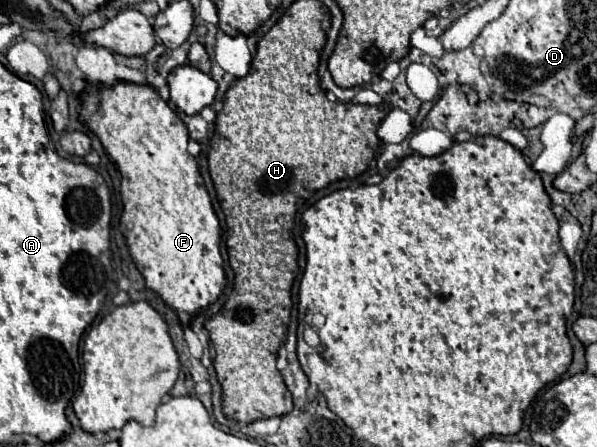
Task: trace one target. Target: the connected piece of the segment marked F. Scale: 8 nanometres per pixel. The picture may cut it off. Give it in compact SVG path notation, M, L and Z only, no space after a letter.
M116 82L112 88L104 88L102 84L88 84L82 94L82 106L78 114L80 122L98 136L104 150L122 174L120 196L124 210L120 218L120 230L126 238L130 256L146 280L146 286L158 292L162 300L174 310L188 314L204 310L220 296L226 284L226 274L220 256L220 222L198 172L198 164L186 150L188 130L184 130L184 122L180 122L176 112L168 108L168 104L152 86L134 82Z

